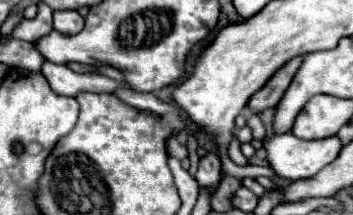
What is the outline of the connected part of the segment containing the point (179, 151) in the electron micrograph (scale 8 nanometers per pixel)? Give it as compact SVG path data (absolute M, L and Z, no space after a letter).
M174 136L168 139L167 150L169 154L178 158L179 160L183 160L184 158L188 157L186 147L183 146Z

